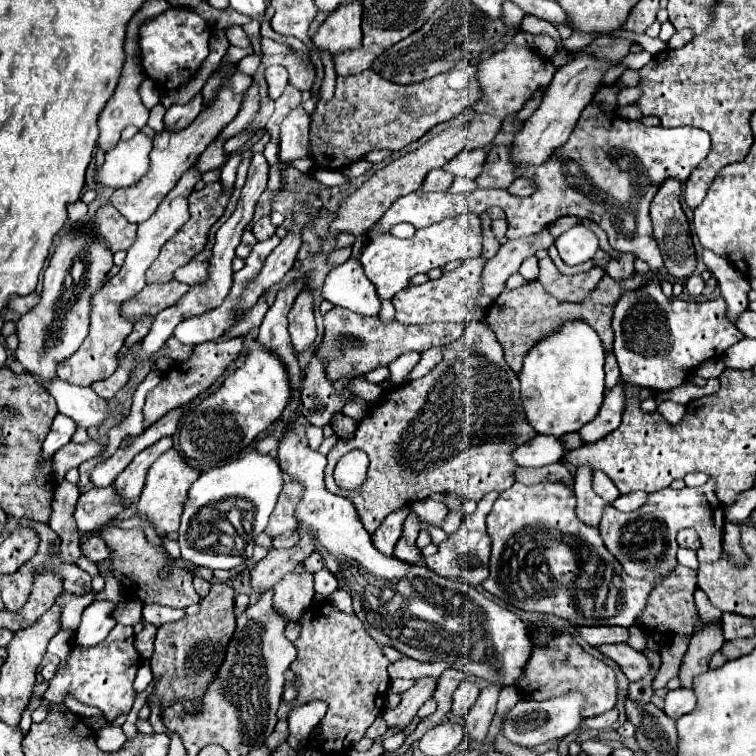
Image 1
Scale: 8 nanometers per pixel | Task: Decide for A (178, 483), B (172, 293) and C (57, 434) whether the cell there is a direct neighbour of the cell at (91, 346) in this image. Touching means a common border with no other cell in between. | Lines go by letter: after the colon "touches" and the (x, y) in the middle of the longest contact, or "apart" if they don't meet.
A: apart
B: touches (128, 301)
C: apart

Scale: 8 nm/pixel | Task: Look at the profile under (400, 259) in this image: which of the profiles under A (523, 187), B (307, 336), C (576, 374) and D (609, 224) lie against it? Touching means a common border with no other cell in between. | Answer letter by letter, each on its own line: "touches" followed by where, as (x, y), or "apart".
A: apart
B: apart
C: apart
D: touches (450, 217)

